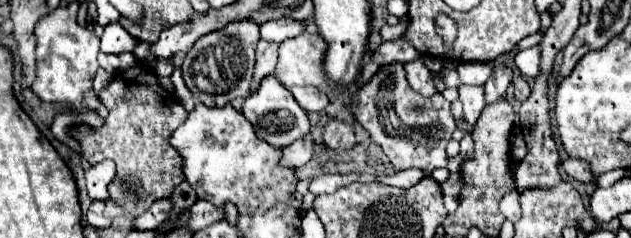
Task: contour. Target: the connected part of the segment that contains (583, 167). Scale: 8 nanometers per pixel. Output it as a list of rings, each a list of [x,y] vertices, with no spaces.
[[[568,158],[568,160],[564,160],[564,170],[572,176],[572,178],[576,178],[578,182],[584,182],[584,184],[592,184],[594,182],[594,174],[592,174],[592,170],[590,170],[590,164],[588,162],[582,162],[582,160],[574,160],[574,158]]]

